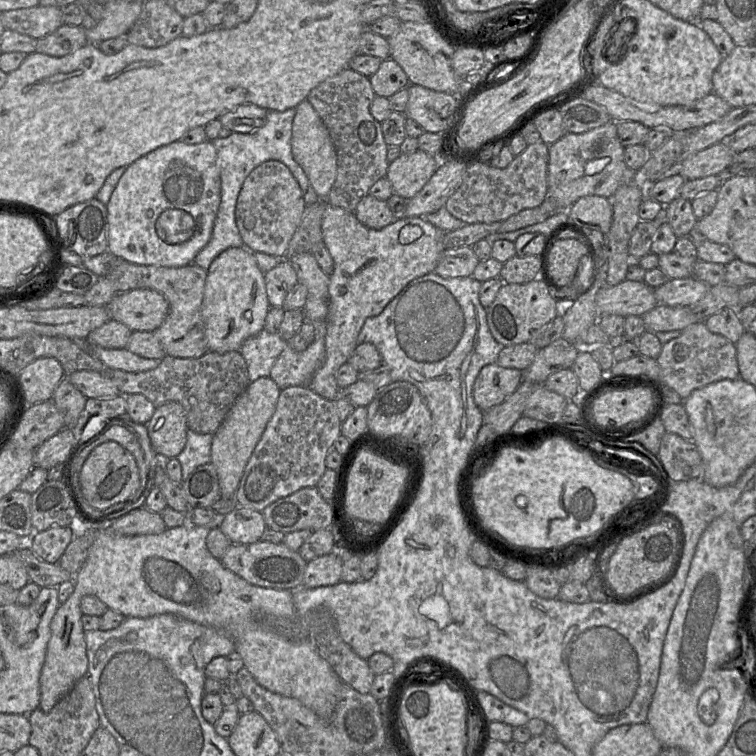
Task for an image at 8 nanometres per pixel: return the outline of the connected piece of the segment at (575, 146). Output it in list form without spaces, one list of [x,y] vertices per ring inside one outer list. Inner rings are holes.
[[[612,119],[584,133],[566,133],[549,145],[546,196],[559,204],[561,212],[581,197],[596,195],[611,199],[618,187],[638,185],[636,171],[625,164],[624,150],[617,135],[617,123]]]

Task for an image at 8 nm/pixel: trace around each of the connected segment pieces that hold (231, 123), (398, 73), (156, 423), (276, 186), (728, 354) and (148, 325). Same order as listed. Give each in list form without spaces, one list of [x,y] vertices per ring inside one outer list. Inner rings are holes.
[[[244,104],[221,115],[218,119],[223,127],[236,133],[250,133],[266,122],[268,110],[254,104]]]
[[[388,58],[381,61],[379,69],[370,78],[370,83],[374,93],[378,96],[383,96],[389,98],[399,90],[408,87],[410,85],[409,79],[400,67],[400,65],[395,62],[392,58]]]
[[[170,401],[156,407],[145,425],[151,445],[162,461],[176,458],[182,452],[188,426],[181,404]]]
[[[269,160],[258,165],[244,180],[236,204],[236,224],[244,247],[253,253],[266,253],[284,259],[305,206],[301,188],[284,163]]]
[[[704,321],[689,325],[681,331],[679,337],[663,344],[656,360],[661,369],[661,383],[674,390],[682,400],[688,398],[694,390],[716,381],[740,377],[735,344],[710,332]]]
[[[140,288],[117,293],[106,305],[111,319],[133,331],[153,332],[168,315],[169,304],[159,292]]]

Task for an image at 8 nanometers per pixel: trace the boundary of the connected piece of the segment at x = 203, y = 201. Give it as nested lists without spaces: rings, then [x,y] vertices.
[[[179,140],[171,144],[161,146],[127,166],[126,171],[123,173],[112,192],[110,200],[106,205],[108,219],[108,251],[117,258],[122,258],[137,265],[153,265],[162,267],[183,267],[189,265],[194,262],[197,254],[208,244],[211,238],[220,200],[221,178],[219,160],[212,141],[206,140],[200,144],[192,145]]]

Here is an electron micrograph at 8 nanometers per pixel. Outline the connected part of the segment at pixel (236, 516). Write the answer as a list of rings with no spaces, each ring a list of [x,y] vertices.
[[[237,507],[224,515],[218,526],[231,544],[257,542],[266,527],[262,512],[243,507]]]

